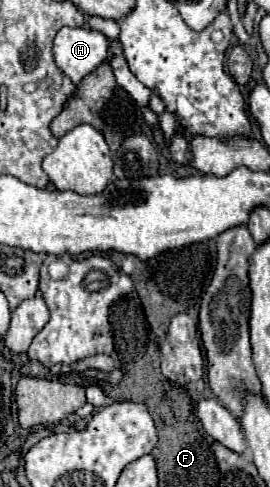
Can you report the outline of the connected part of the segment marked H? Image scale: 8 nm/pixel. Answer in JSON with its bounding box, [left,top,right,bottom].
[53,28,109,84]

